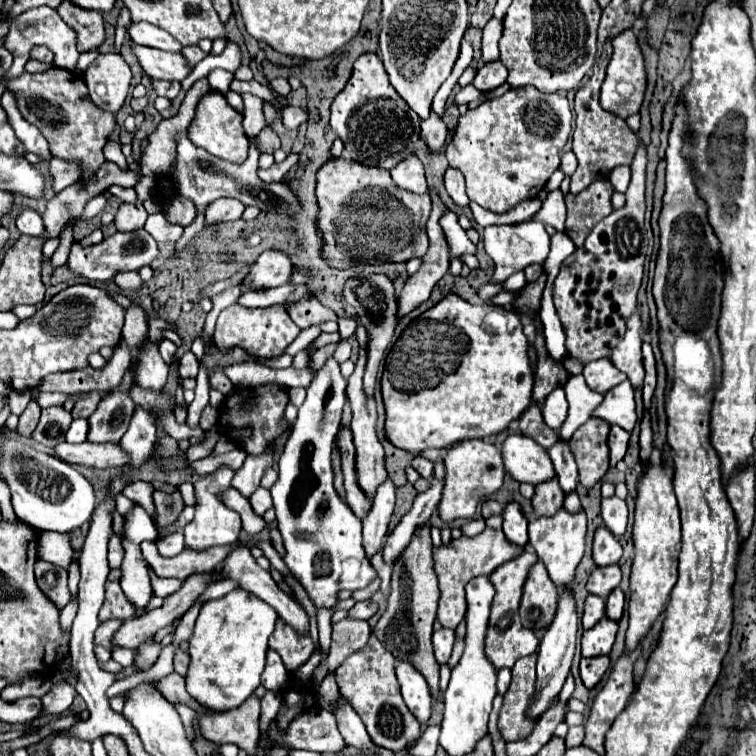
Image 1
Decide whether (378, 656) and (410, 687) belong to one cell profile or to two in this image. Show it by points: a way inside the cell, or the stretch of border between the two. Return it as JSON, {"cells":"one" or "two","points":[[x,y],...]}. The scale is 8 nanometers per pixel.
{"cells":"two","points":[[396,660],[394,670],[403,699],[409,711],[415,715],[416,720],[420,724]]}

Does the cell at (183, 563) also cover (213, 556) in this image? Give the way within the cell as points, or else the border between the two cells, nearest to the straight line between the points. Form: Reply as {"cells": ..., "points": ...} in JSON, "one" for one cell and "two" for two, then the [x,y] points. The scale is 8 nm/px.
{"cells":"one","points":[[198,559]]}

